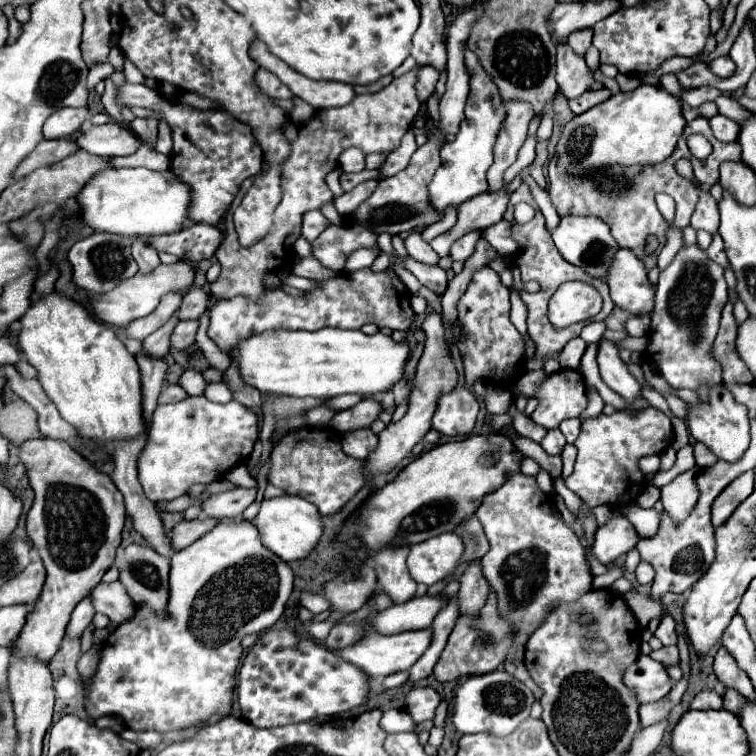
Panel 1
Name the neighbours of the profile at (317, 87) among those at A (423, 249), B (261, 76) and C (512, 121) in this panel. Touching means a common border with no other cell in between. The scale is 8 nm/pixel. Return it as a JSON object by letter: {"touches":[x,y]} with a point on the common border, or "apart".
{"A":"apart","B":{"touches":[278,78]},"C":"apart"}

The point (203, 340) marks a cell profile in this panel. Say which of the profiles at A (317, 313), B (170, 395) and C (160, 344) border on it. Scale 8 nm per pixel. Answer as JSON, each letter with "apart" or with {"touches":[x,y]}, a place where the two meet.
{"A":{"touches":[211,338]},"B":"apart","C":"apart"}

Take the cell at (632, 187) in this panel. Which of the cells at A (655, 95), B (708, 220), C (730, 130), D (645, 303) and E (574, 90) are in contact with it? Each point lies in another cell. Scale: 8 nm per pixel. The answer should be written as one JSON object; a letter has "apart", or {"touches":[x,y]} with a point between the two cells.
{"A":{"touches":[618,165]},"B":{"touches":[695,207]},"C":{"touches":[715,136]},"D":{"touches":[636,256]},"E":"apart"}

